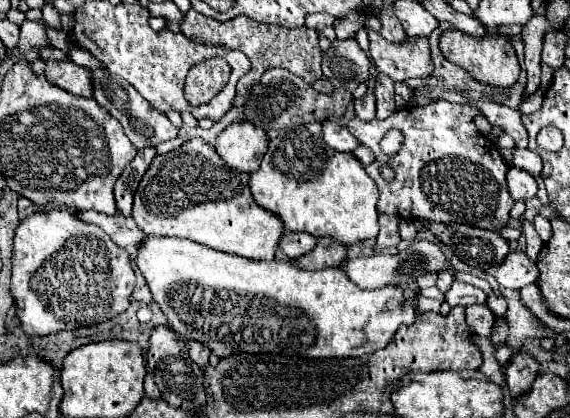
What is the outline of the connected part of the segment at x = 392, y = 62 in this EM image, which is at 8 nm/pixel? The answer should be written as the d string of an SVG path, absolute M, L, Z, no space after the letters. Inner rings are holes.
M368 31L370 59L374 67L386 73L392 81L406 81L410 77L430 77L434 65L430 61L430 45L424 37L408 37L406 45L384 41L380 33Z

